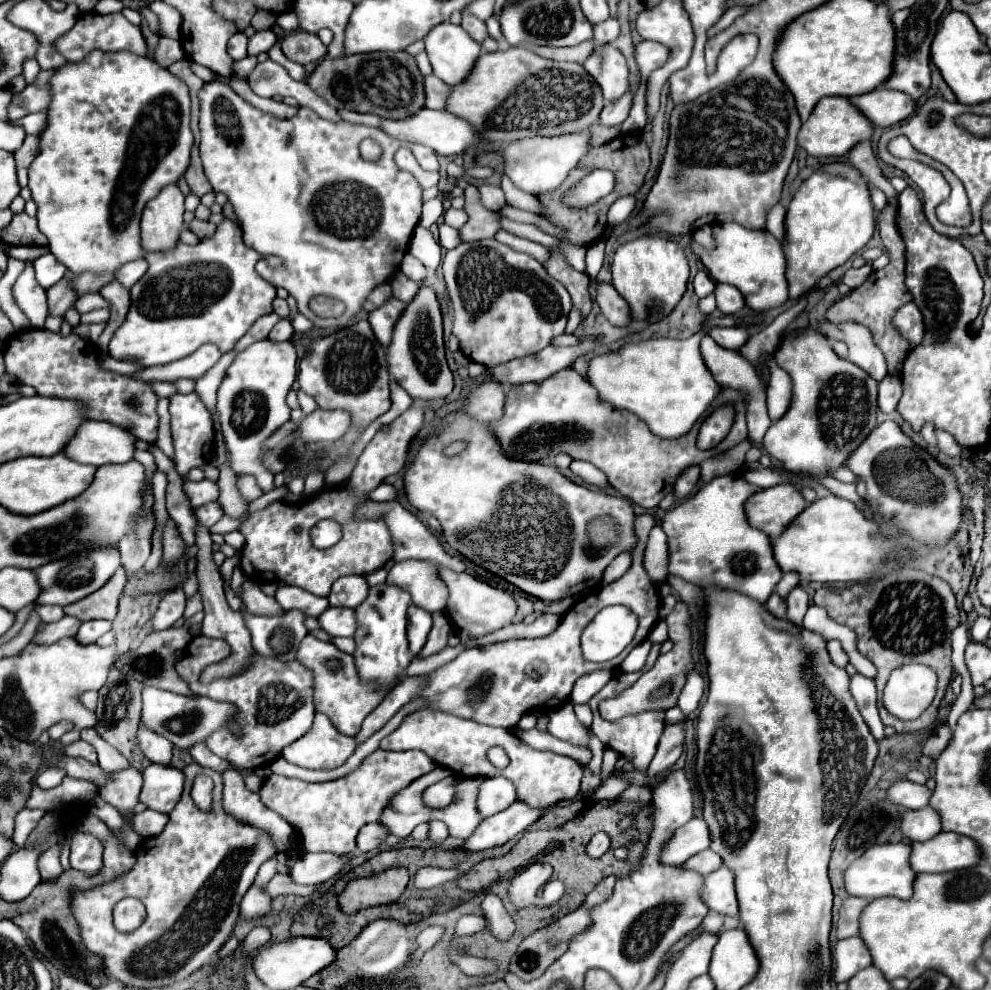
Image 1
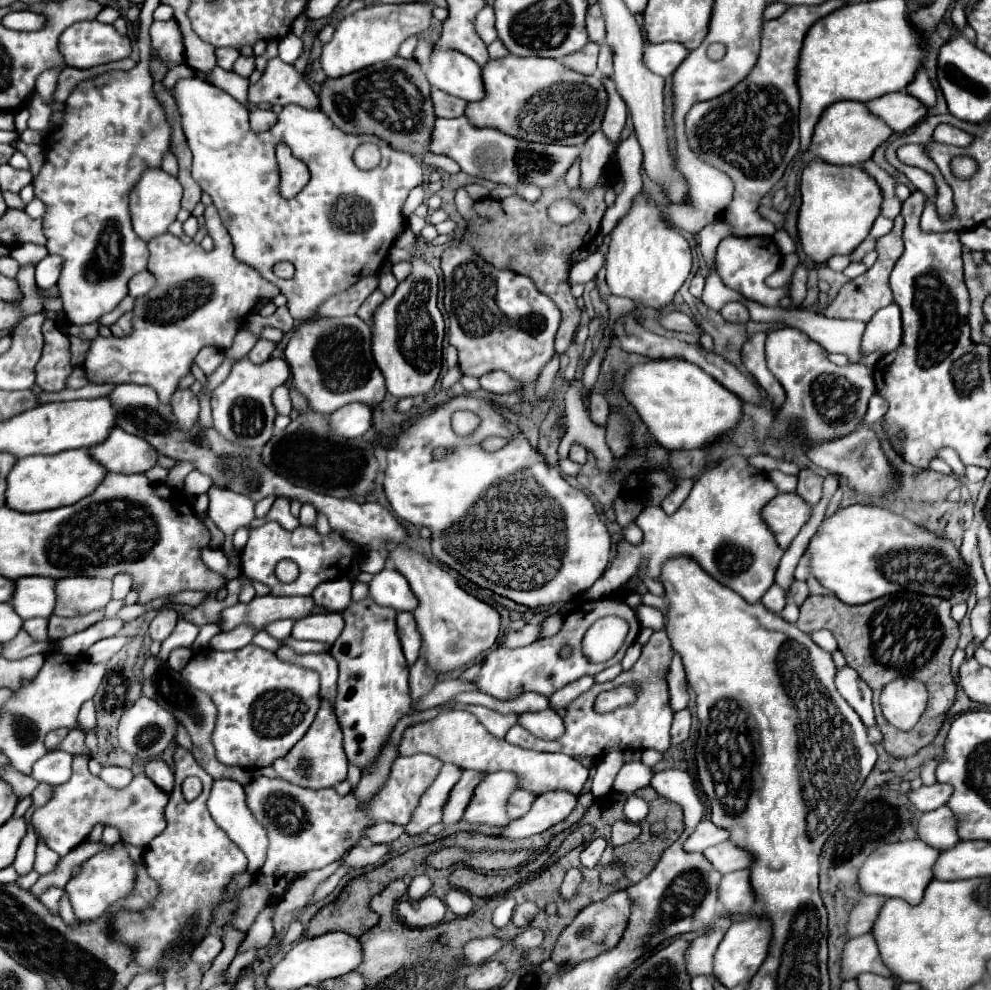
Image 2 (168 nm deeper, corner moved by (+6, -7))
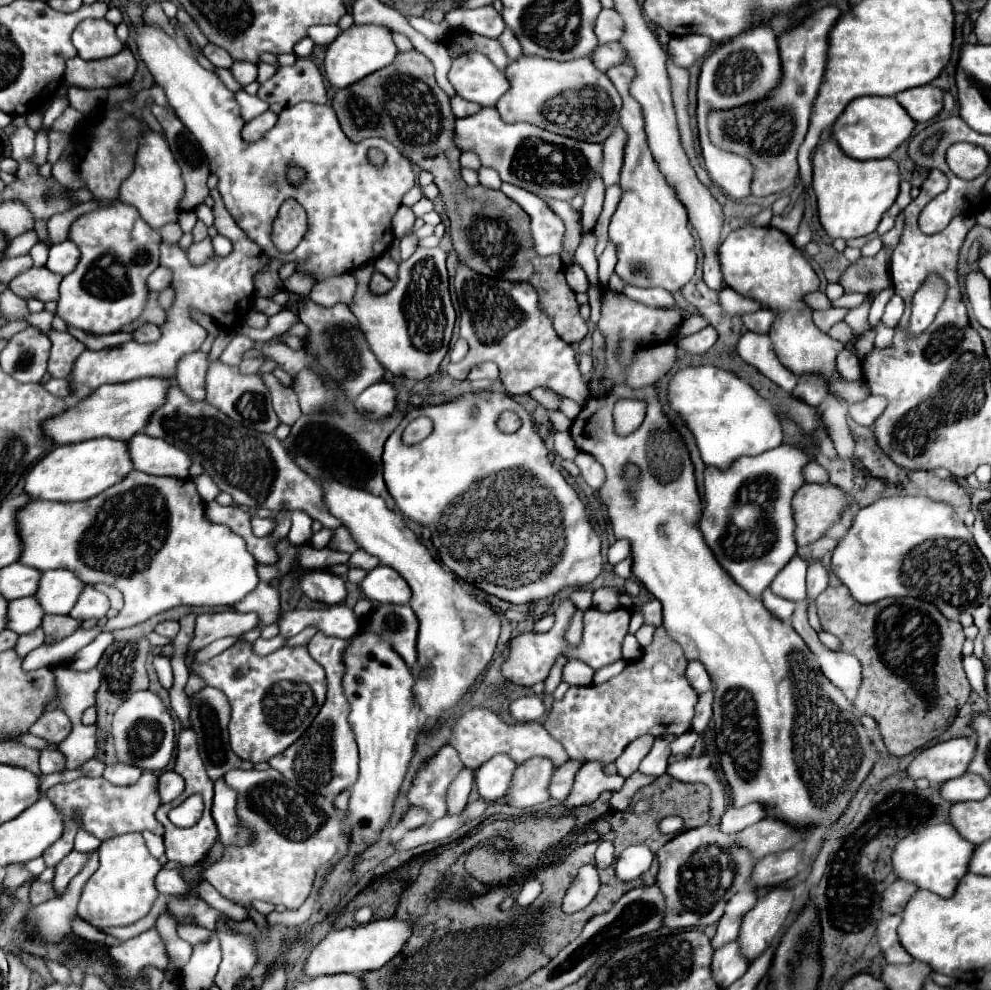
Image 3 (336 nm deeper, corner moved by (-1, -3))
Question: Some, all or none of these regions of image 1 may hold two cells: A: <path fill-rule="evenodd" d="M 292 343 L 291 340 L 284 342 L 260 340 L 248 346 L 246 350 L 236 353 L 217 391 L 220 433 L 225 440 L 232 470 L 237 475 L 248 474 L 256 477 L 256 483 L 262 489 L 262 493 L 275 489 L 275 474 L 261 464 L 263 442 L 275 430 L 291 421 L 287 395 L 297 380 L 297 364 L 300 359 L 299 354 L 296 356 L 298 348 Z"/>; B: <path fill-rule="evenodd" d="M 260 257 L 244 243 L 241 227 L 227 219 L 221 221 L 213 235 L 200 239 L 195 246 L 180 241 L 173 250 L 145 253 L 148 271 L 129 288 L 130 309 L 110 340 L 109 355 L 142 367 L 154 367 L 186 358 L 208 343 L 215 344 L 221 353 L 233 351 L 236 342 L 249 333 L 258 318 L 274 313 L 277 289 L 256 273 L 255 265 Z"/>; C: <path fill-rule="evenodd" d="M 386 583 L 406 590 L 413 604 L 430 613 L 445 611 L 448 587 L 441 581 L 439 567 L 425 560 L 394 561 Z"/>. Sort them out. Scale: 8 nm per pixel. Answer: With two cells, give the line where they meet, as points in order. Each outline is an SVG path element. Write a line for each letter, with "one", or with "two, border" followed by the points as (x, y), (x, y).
A: one
B: one
C: one

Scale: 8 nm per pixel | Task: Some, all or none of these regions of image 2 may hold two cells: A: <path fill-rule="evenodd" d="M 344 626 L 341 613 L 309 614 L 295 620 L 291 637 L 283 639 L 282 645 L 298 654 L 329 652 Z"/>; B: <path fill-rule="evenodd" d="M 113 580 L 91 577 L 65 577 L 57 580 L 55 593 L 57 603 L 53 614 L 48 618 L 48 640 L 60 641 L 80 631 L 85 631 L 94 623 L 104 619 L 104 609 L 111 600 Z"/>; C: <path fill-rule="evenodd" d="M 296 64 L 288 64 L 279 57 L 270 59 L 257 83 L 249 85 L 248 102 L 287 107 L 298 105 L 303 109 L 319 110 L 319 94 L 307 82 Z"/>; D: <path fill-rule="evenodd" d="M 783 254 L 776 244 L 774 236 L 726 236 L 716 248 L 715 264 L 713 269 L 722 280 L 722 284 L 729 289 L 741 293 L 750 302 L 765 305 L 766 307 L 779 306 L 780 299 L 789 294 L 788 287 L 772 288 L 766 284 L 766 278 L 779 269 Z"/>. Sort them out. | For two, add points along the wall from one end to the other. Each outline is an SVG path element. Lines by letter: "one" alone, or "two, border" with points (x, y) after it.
A: two, border (291, 636), (296, 639), (321, 641), (329, 646)
B: two, border (103, 610), (93, 610), (71, 617), (52, 614)
C: one
D: one

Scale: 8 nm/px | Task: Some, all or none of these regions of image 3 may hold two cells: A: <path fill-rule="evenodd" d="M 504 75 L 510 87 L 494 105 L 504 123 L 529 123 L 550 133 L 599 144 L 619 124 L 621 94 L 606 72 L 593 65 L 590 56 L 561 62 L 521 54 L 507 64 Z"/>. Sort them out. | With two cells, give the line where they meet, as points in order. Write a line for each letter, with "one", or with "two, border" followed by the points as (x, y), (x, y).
A: one

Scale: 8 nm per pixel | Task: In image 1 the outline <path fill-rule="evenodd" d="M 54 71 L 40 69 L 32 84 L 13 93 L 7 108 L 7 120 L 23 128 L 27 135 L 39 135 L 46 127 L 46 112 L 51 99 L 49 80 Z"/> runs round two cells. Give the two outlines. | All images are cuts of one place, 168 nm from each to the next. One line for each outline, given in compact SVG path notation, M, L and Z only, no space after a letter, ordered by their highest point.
M40 69L32 84L27 84L21 92L13 93L7 108L7 120L16 121L23 116L40 112L49 106L51 99L49 80L54 71Z
M45 108L45 110L40 110L40 112L33 112L32 114L23 116L21 119L16 119L16 121L12 121L13 125L22 127L27 135L39 135L46 127L47 110Z

